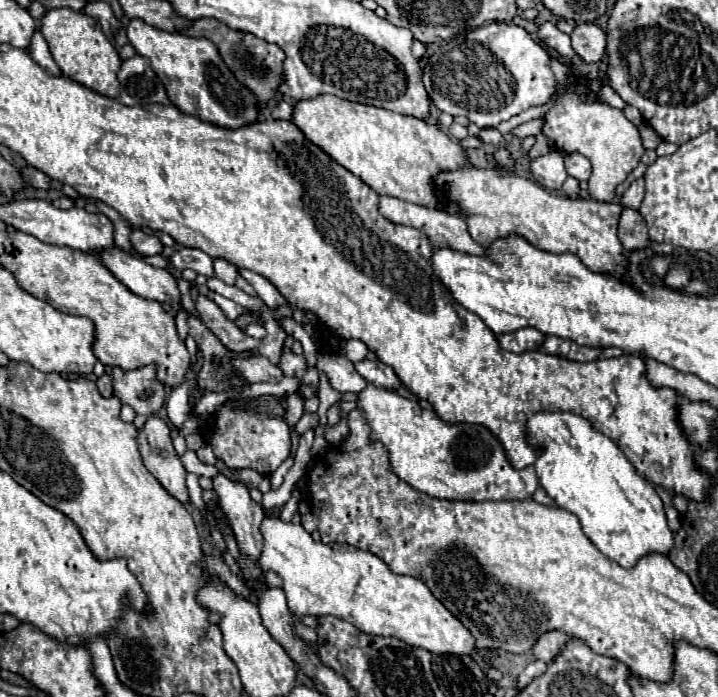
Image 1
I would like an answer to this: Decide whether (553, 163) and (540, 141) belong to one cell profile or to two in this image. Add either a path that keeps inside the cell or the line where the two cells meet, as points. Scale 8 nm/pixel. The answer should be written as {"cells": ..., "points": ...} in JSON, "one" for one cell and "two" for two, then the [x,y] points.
{"cells":"two","points":[[531,161],[535,160],[535,158],[540,158],[541,156],[548,154],[549,152],[551,152],[551,150],[554,149]]}

